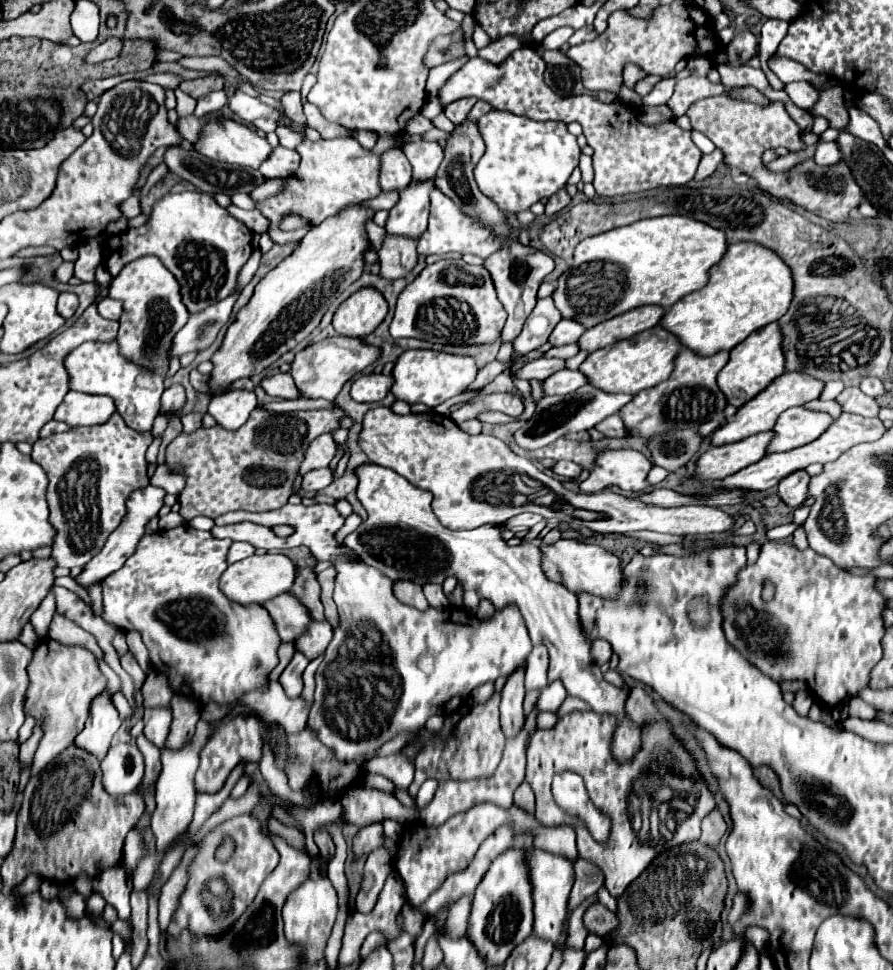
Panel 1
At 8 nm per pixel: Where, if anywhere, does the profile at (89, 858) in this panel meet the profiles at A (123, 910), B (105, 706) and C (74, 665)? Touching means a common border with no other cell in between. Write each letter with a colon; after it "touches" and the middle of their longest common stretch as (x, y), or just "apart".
A: touches (107, 867)
B: touches (87, 751)
C: touches (53, 759)

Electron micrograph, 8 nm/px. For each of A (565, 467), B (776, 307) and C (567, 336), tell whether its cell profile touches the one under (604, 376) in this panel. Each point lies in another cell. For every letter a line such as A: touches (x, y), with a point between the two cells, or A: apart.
A: apart
B: touches (672, 333)
C: apart

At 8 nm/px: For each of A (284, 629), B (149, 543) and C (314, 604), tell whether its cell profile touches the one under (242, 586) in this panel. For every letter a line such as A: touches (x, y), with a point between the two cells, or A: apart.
A: touches (276, 596)
B: touches (229, 597)
C: touches (293, 564)

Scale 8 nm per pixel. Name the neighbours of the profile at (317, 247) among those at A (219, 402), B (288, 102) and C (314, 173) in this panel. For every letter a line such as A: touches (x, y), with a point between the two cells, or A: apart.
A: touches (221, 393)
B: apart
C: touches (328, 217)

